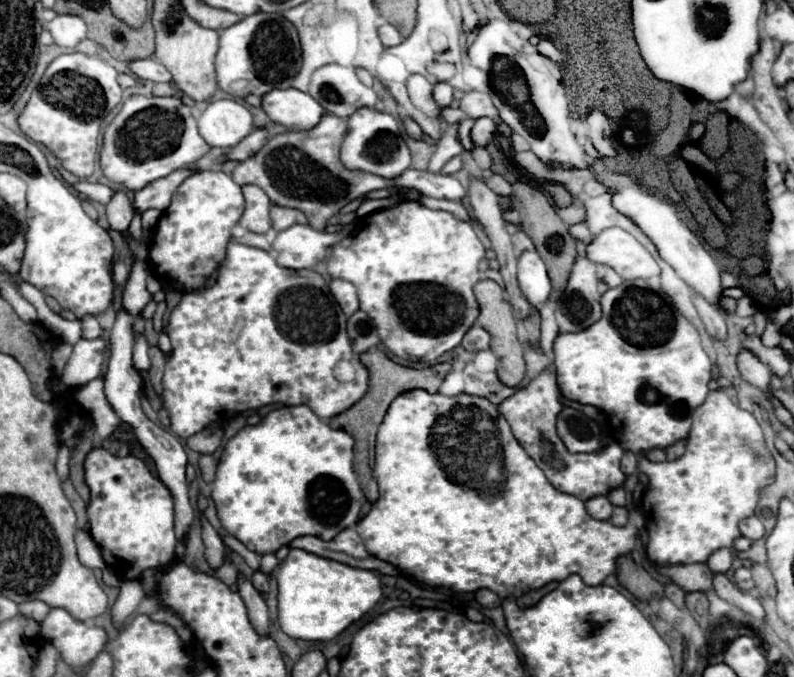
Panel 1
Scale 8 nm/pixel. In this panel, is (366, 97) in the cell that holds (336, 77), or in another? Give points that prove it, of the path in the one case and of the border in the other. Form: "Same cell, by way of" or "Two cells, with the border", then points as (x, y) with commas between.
Same cell, by way of (366, 94)

